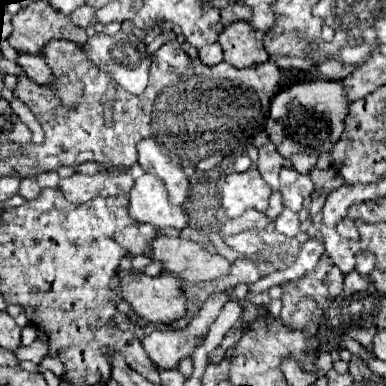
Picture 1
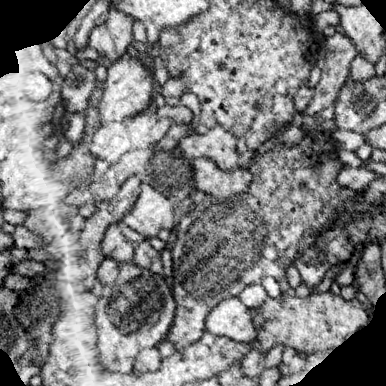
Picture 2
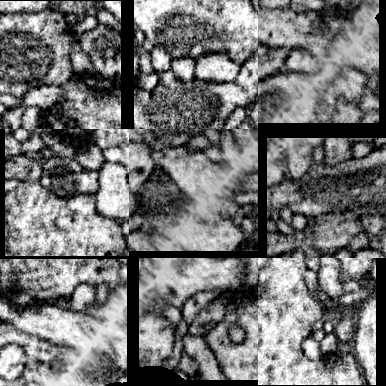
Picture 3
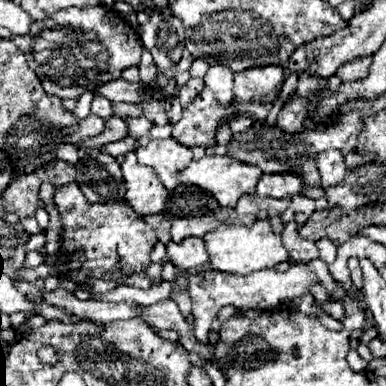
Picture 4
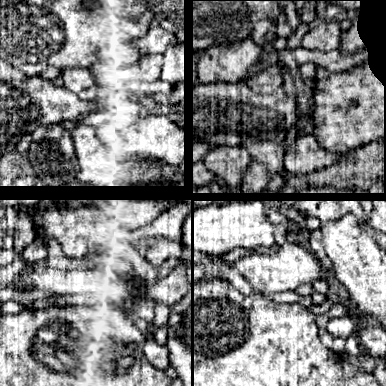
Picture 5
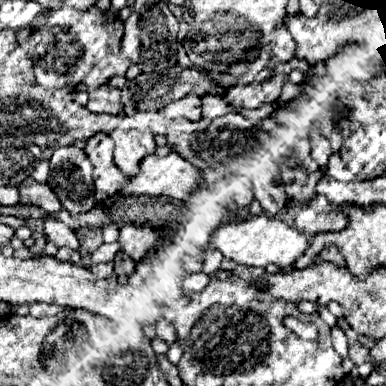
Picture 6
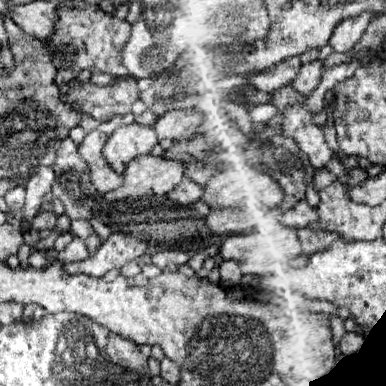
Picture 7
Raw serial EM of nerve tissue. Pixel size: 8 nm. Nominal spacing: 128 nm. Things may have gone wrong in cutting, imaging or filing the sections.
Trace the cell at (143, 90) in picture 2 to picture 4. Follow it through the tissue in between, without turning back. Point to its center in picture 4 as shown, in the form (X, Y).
(210, 291)

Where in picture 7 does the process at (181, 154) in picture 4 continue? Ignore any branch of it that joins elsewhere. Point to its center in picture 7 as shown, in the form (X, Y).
(125, 143)

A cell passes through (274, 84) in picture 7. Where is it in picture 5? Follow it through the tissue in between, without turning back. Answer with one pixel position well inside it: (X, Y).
(228, 64)

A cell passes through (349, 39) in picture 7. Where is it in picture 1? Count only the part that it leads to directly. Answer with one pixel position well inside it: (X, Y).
(333, 69)

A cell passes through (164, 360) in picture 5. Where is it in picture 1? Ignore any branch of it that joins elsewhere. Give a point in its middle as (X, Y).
(214, 374)

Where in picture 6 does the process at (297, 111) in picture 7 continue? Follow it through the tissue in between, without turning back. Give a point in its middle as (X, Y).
(320, 144)

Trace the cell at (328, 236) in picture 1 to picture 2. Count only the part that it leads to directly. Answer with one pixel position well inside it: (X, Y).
(23, 239)

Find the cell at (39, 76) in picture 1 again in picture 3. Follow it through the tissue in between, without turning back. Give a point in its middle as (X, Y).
(44, 97)

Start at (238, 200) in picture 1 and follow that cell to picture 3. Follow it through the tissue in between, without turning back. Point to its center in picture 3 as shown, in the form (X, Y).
(196, 176)

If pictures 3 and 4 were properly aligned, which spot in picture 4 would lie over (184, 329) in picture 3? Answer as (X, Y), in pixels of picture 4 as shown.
(207, 347)

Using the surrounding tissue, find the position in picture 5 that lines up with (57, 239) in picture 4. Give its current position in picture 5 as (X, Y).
(21, 231)

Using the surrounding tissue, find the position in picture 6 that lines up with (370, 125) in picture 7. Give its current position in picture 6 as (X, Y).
(377, 128)

